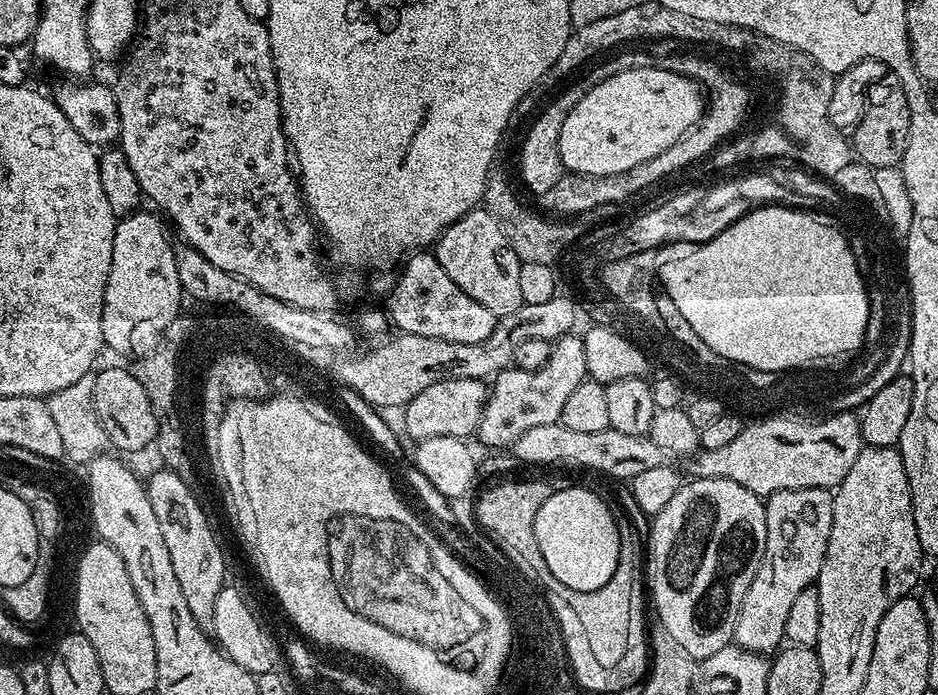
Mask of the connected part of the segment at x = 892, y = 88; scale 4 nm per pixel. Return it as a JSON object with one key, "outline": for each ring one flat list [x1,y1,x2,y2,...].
{"outline":[[885,75,883,80,871,84,868,88,864,111,861,112,860,119,856,121,850,132,851,147,859,163,867,164,873,170,894,167,904,159,909,134,910,109,907,106,906,94,903,93,897,76]]}

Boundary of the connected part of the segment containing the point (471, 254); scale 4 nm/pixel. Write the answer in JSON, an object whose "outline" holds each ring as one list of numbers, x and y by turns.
{"outline":[[464,216,440,233,434,244,434,255,442,270,450,274,450,282,478,302,478,306,486,306,486,310,490,310,497,318,512,314,525,304,518,282,522,261,516,256,500,256,500,262,498,256,482,256,482,244,472,244,470,218]]}

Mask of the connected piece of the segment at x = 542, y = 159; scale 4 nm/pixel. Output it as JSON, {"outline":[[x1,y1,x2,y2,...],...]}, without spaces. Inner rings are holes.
{"outline":[[608,60,605,64,597,63,596,69,588,73,577,84,569,83,564,93,545,110,531,121,532,129,524,136,524,145,520,148,520,176,524,179,524,184,533,192,534,195,544,198,549,195,548,192,560,180,560,172,562,173,562,165,560,163,560,127,562,122,566,122,566,114,570,114,570,110,574,110,574,106,581,101,590,89,593,89,598,82,602,82,606,78,613,77,614,74,624,71,625,61]]}

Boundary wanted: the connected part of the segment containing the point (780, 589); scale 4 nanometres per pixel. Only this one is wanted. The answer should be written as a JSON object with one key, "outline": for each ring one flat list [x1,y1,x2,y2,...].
{"outline":[[800,488,798,491,776,492,767,497,764,504,766,514,765,554,757,571,756,577,746,590,744,604,737,616,735,647,748,654,772,654,785,643,784,631,786,618,790,614,790,606,798,599,802,590,813,587,820,578,822,562,826,558,826,546,830,538,832,525,833,493,827,489]]}

